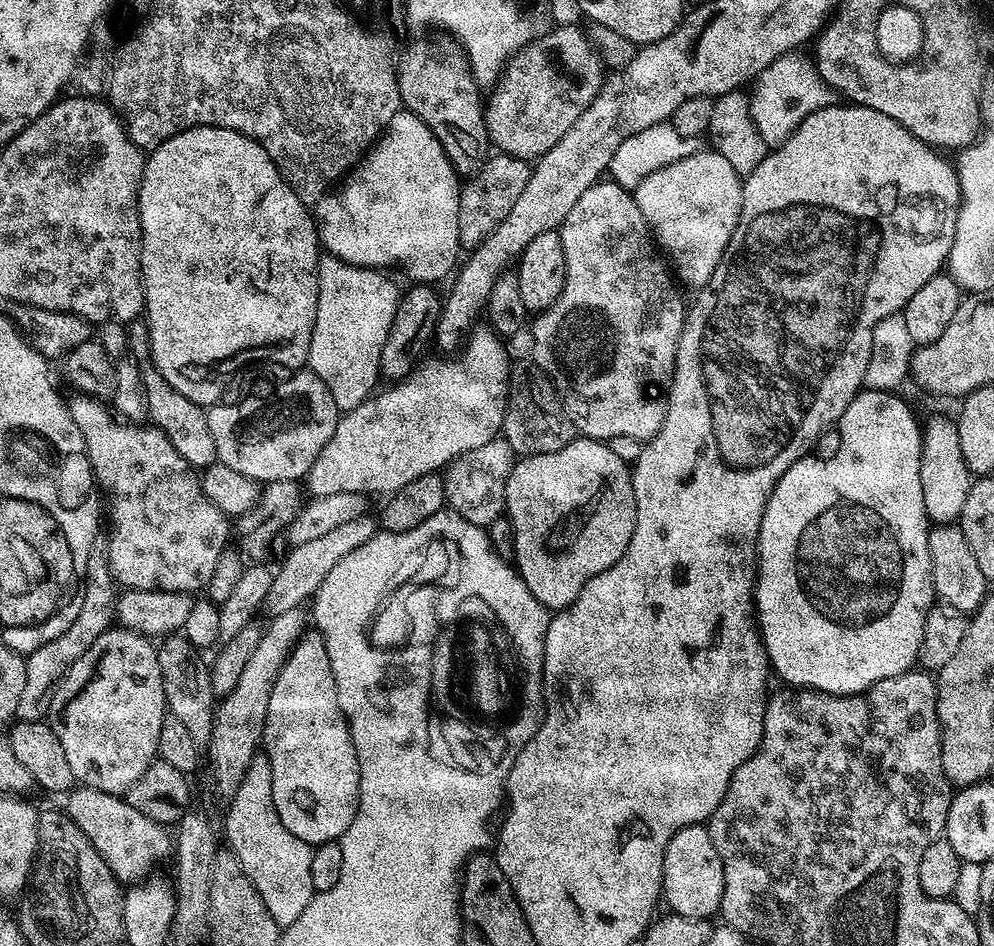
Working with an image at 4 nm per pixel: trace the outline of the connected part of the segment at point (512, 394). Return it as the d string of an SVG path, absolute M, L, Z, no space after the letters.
M531 359L511 365L508 374L508 401L504 407L503 439L508 441L517 457L554 454L574 438L572 423L564 412L552 382Z

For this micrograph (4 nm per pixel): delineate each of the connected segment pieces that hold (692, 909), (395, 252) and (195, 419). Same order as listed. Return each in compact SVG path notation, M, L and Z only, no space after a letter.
M691 824L678 830L674 838L670 838L664 855L663 903L668 903L672 907L669 909L682 918L708 920L720 911L723 889L722 858L718 858L718 850L714 850L707 827L704 824Z
M410 111L396 112L381 132L380 139L344 177L339 187L314 205L316 230L323 251L359 268L401 268L412 282L435 285L436 280L447 281L457 271L462 256L458 234L461 187L461 181L446 158L438 138L434 138L426 122Z
M151 362L145 364L146 366L140 368L140 377L144 383L148 403L147 419L159 428L162 434L166 434L174 450L178 450L178 454L182 454L182 458L186 458L186 462L193 468L203 470L217 463L214 434L210 434L207 411L201 405L190 402L190 398L178 394L174 386L164 381L155 364Z

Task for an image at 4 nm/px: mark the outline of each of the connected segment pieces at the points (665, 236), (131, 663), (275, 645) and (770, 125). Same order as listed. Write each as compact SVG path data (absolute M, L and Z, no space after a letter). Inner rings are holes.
M701 150L656 170L633 189L635 201L652 229L657 245L667 254L677 279L683 285L701 288L713 276L740 220L742 188L741 177L726 159L714 150Z
M113 626L60 679L52 695L46 720L51 724L54 734L58 734L58 742L62 742L62 750L66 753L66 762L70 762L70 770L83 787L117 794L127 793L128 788L134 786L138 778L142 778L146 766L157 759L158 734L162 734L166 705L156 649L157 645L141 632Z
M299 607L294 610L275 613L271 617L273 620L264 628L262 642L258 642L254 654L250 654L250 662L246 662L246 667L242 669L242 675L238 677L238 686L234 686L234 690L230 690L230 694L223 696L217 703L214 730L210 734L210 742L206 745L206 760L207 763L208 760L212 763L212 780L220 792L236 793L240 789L248 768L252 765L252 760L258 755L258 749L264 739L264 719L266 718L266 710L270 706L272 687L278 678L280 667L288 660L293 645L296 644L305 629L304 611L303 607Z
M800 54L779 56L766 70L762 70L751 85L748 101L749 114L762 142L768 146L779 146L810 114L833 103L834 93L816 73L815 67L808 64Z

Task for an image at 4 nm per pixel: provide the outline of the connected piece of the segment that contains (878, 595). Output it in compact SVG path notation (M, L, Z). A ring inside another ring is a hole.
M861 390L858 395L850 402L850 406L846 406L846 410L842 414L842 418L838 422L840 428L840 445L836 448L836 453L829 460L815 460L815 455L809 454L803 460L796 460L790 470L786 470L786 474L782 474L782 478L774 486L774 490L770 494L770 498L764 507L762 514L762 526L760 533L756 539L756 554L758 563L756 565L756 587L754 589L754 619L758 625L760 639L764 641L764 652L768 656L768 663L771 671L776 672L784 679L785 685L801 690L811 690L813 692L829 692L835 696L852 696L855 692L863 692L880 680L885 680L891 676L897 676L903 672L909 671L917 663L920 655L920 643L922 642L922 634L924 633L924 623L929 612L934 608L934 589L932 586L932 563L930 562L930 550L928 549L928 533L930 531L930 521L926 514L926 506L922 502L922 478L920 477L920 455L924 446L924 438L922 435L922 425L916 421L916 416L912 413L912 408L903 400L895 391L887 390L878 392L875 390Z

